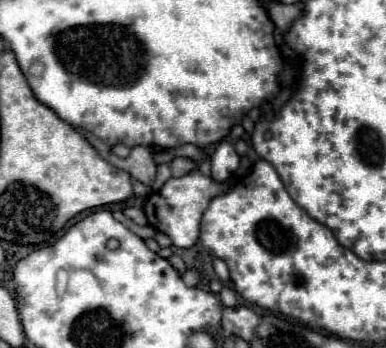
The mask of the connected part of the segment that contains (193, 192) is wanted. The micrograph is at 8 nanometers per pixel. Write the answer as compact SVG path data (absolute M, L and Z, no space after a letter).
M193 170L181 178L169 178L167 184L153 192L147 202L145 202L145 216L149 220L149 224L159 230L165 232L175 246L179 248L191 248L197 238L199 238L199 224L201 224L201 216L207 210L209 202L213 200L221 192L221 184L215 182L209 176L203 176L199 170Z

